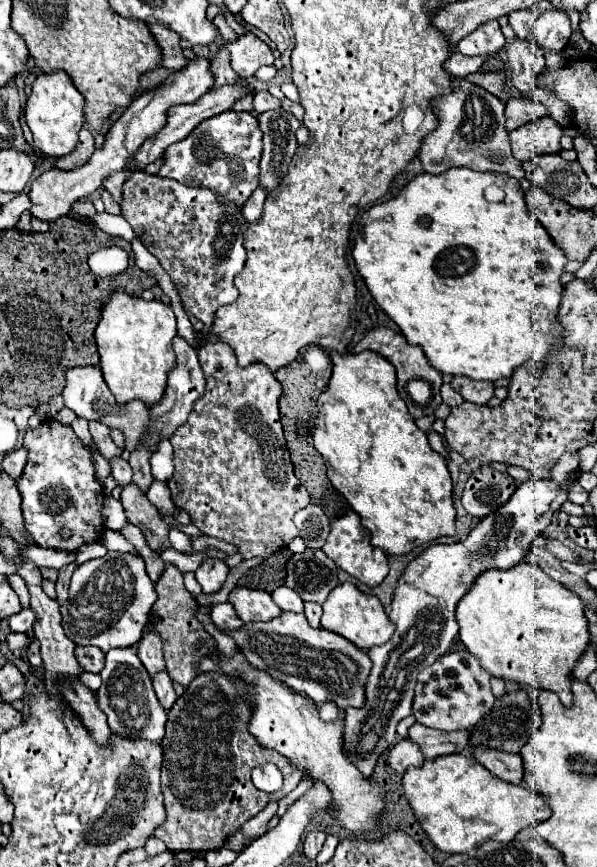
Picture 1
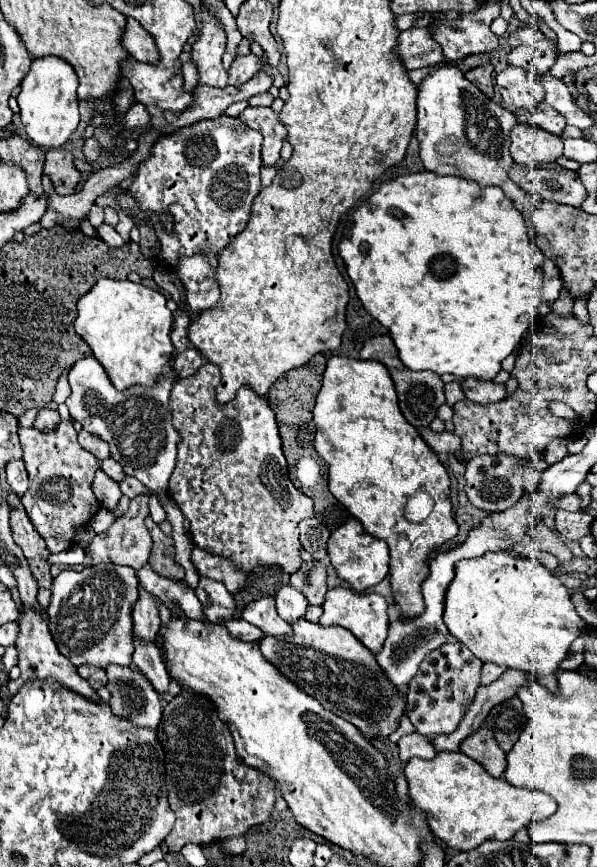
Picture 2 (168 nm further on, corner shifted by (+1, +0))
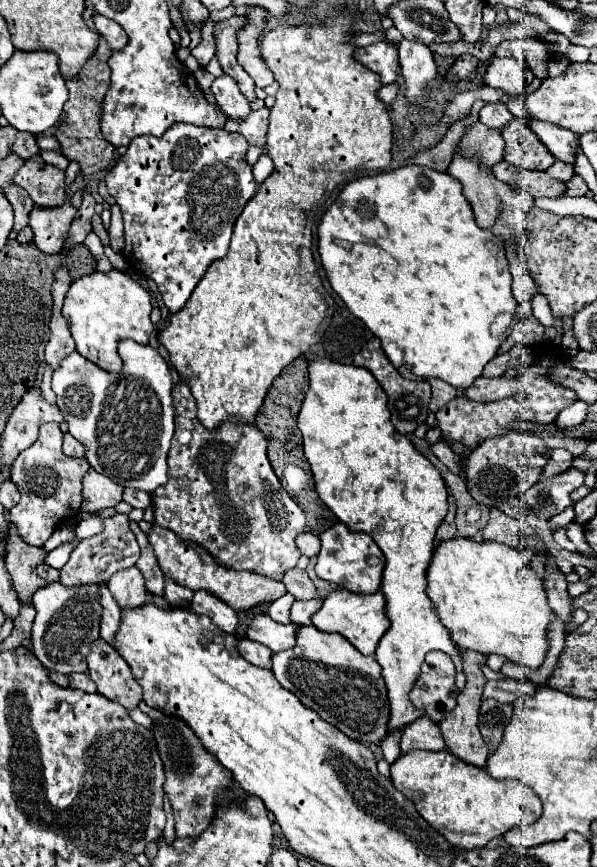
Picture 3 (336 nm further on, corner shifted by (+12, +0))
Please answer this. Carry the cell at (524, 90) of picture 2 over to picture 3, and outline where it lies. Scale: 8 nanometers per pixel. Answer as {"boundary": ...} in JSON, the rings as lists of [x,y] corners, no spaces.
{"boundary":[[[489,102],[479,110],[479,120],[495,130],[501,130],[511,118],[513,118],[513,112],[503,102]]]}

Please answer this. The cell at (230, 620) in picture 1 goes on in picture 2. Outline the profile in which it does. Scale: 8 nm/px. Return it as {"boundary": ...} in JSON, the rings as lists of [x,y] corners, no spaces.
{"boundary":[[[230,620],[230,622],[222,622],[222,624],[226,624],[228,632],[242,642],[260,642],[264,638],[264,632],[260,632],[256,626],[252,626],[246,620]]]}

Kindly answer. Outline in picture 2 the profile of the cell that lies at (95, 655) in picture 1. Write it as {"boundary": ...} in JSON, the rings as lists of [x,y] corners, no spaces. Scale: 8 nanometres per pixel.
{"boundary":[[[80,666],[78,672],[80,672],[80,676],[84,676],[84,678],[88,680],[88,684],[90,684],[94,690],[106,686],[106,670],[94,668],[94,666]]]}

